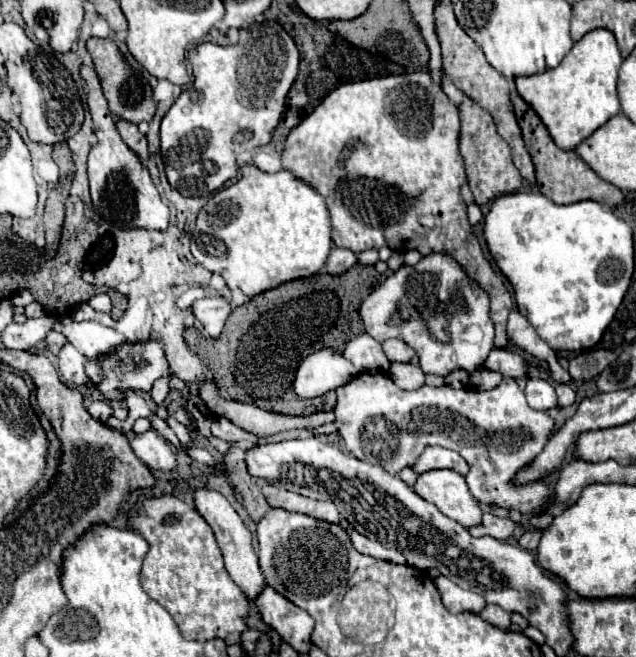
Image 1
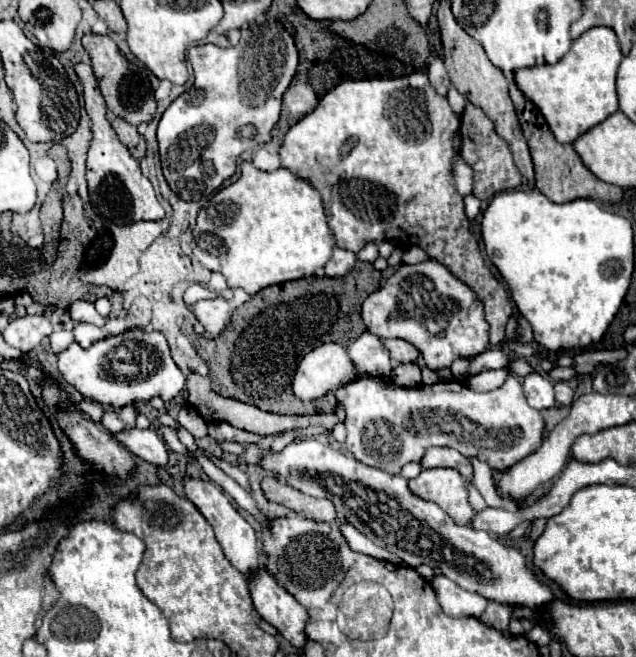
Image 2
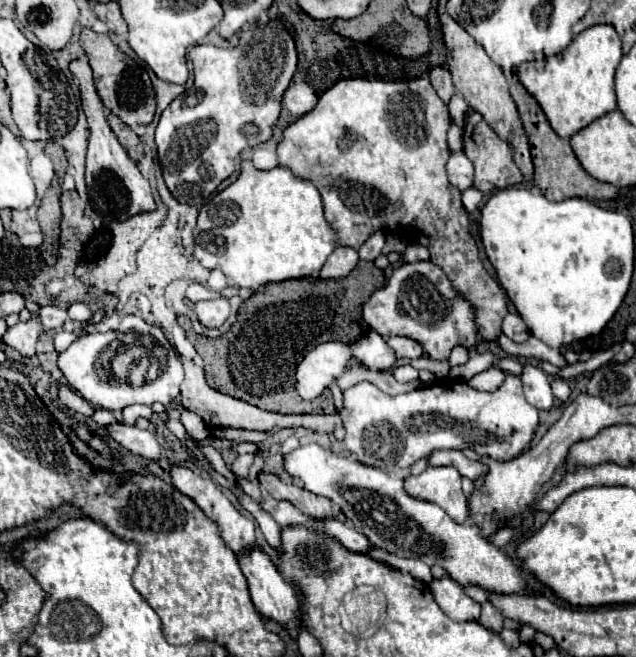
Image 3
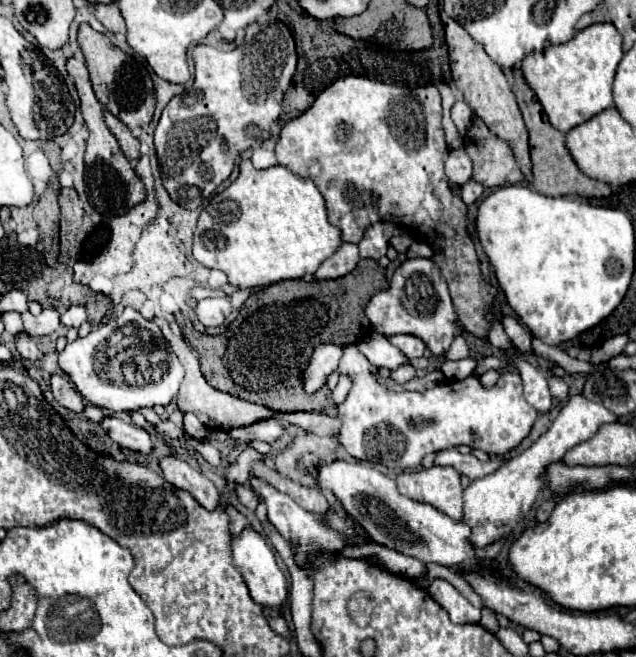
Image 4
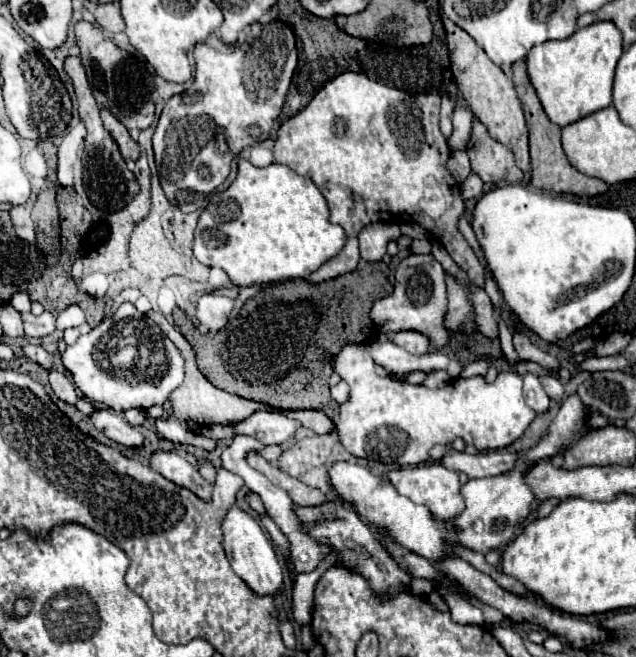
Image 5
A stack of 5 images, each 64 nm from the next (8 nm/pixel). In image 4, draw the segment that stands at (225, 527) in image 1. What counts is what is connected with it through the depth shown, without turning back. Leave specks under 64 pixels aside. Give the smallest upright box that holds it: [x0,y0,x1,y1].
[160,456,248,534]

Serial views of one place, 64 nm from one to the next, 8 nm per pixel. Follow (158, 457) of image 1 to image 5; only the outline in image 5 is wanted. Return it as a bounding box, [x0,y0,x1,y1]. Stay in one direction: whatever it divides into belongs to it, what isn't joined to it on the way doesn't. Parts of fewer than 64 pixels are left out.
[90,408,144,446]

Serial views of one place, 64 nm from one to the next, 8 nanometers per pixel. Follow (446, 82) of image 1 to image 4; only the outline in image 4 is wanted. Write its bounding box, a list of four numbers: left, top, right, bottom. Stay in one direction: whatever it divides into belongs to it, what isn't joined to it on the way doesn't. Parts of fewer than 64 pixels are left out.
[452,100,472,138]

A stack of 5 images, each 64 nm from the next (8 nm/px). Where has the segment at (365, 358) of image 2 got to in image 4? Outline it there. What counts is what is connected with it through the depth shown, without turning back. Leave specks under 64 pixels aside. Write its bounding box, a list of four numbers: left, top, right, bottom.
[358,332,410,370]

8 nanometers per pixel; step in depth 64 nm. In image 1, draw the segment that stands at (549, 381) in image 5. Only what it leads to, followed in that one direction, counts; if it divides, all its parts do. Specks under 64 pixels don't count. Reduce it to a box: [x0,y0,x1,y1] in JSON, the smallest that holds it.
[556,384,576,408]

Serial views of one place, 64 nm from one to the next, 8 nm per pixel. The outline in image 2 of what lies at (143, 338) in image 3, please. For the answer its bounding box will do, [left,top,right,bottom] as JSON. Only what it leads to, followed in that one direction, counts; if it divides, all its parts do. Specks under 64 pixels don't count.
[58,328,186,408]

